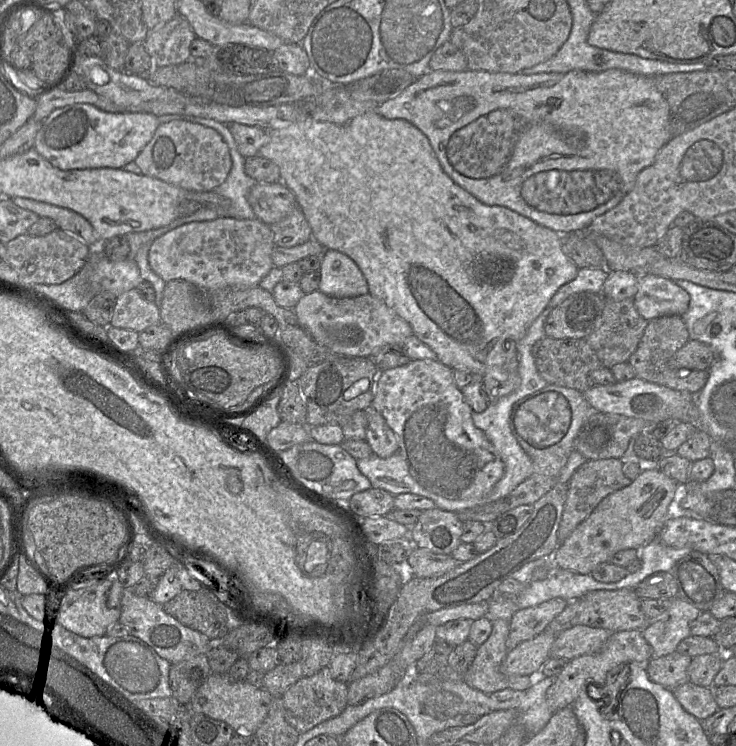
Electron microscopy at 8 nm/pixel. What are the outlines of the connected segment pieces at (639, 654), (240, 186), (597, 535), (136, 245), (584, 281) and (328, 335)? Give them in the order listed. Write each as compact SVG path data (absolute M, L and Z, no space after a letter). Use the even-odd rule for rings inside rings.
M624 630L611 634L600 651L582 655L568 661L563 670L557 674L546 692L547 704L551 711L571 706L589 684L601 686L597 694L605 693L607 673L623 662L637 662L645 665L653 658L652 648L645 640L641 630Z
M167 114L158 117L160 123L184 120L201 124L217 131L222 136L229 147L232 167L227 179L212 191L230 200L231 204L227 211L227 217L243 220L256 219L257 217L248 201L248 195L257 181L245 173L246 159L237 150L237 145L228 126L212 119L181 114Z
M659 469L641 471L629 485L603 498L591 514L558 545L552 555L555 564L576 573L590 574L600 563L609 562L618 551L629 548L638 550L654 541L664 522L669 518L669 506L675 497L677 486L678 484L674 480Z
M171 224L154 230L123 235L130 245L127 259L135 260L142 279L152 284L155 290L154 302L158 307L161 305L166 282L151 269L148 254L152 242L170 230Z
M581 268L577 276L562 285L549 301L549 307L555 308L570 295L578 292L602 293L603 285L609 276L607 268Z
M317 290L305 294L294 307L300 325L320 345L337 355L370 357L387 344L403 344L414 335L410 324L371 294L335 298Z

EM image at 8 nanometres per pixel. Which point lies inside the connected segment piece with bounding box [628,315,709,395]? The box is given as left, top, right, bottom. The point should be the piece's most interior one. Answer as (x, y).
(663, 336)

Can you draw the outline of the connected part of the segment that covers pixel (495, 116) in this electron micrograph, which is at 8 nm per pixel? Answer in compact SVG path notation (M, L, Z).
M469 69L461 72L428 71L397 97L379 104L376 110L386 119L404 119L420 129L429 139L444 172L478 200L488 205L507 207L560 235L588 230L588 226L596 217L619 204L633 189L639 173L655 161L659 151L672 138L668 103L651 77L620 69L608 69L602 72L574 70L567 73L531 75Z

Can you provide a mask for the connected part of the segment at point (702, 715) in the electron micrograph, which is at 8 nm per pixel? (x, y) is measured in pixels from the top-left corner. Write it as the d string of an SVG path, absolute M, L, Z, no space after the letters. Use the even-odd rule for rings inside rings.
M687 682L675 688L672 692L682 707L698 720L708 718L719 709L713 697L712 688Z

